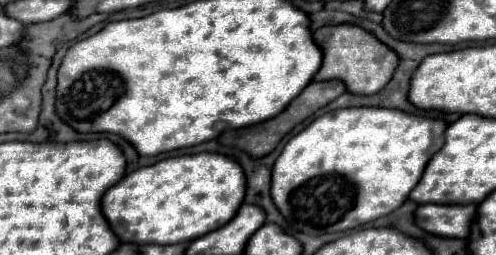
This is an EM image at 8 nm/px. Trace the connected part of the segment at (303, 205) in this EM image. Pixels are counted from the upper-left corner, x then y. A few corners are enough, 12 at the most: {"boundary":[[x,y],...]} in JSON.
{"boundary":[[339,108],[293,136],[271,196],[293,230],[399,208],[447,122]]}

